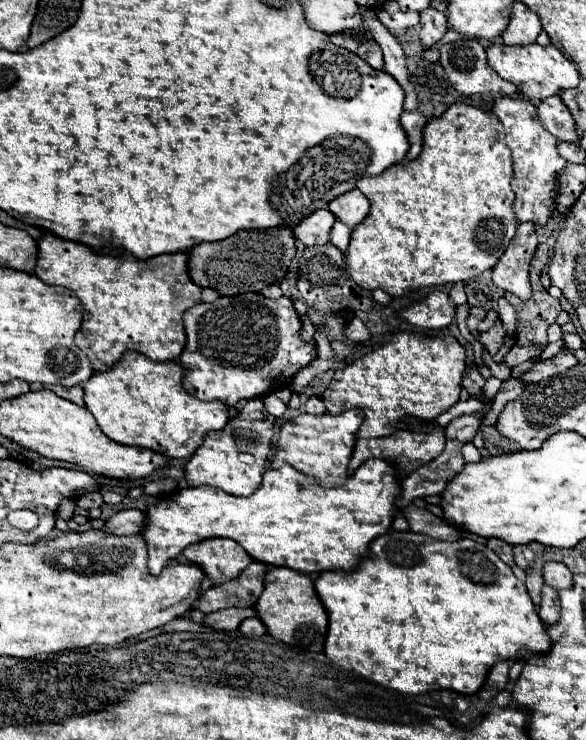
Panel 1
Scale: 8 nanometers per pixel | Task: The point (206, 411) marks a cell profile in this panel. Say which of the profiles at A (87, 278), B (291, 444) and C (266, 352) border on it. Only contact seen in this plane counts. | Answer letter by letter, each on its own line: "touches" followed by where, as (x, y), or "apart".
A: touches (138, 352)
B: apart
C: touches (194, 395)

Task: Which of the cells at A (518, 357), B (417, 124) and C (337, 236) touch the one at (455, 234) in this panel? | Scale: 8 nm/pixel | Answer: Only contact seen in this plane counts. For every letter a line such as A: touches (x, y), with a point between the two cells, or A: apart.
A: apart
B: touches (421, 144)
C: touches (349, 241)

